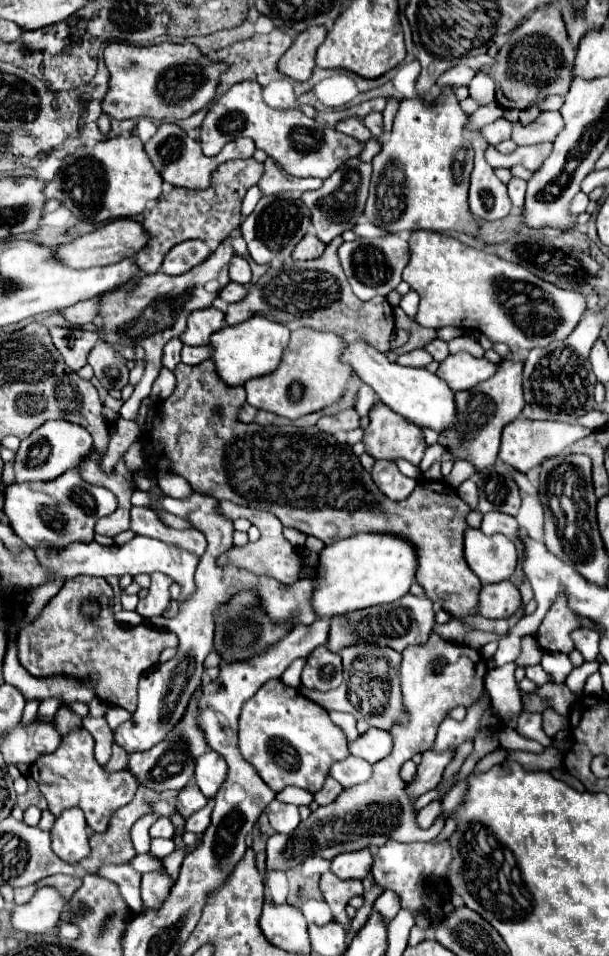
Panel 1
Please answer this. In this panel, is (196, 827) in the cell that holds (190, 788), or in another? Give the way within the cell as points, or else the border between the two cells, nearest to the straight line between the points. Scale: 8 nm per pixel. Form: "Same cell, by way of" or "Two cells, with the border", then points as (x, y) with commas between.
Two cells, with the border (186, 820), (189, 817), (191, 817), (191, 815), (195, 813), (195, 811), (199, 811), (199, 809), (202, 809), (207, 804), (208, 799)

